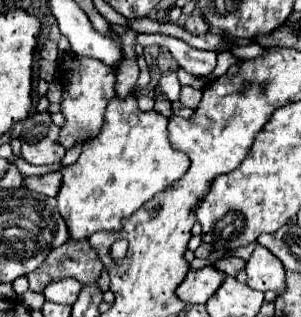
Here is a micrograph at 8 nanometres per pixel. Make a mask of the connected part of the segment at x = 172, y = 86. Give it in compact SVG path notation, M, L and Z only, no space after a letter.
M165 70L159 78L159 82L155 84L155 90L161 92L169 102L177 102L179 100L179 80L177 80L177 72L175 70Z

